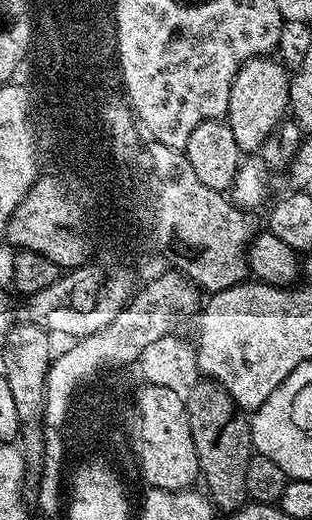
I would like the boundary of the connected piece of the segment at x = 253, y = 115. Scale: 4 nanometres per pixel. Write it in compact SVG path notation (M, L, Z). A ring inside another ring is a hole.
M261 57L250 59L243 63L234 77L234 85L230 85L230 105L226 122L230 133L234 133L234 141L238 141L241 152L256 153L281 122L289 114L288 94L290 93L290 71L280 63L275 63L275 58Z

